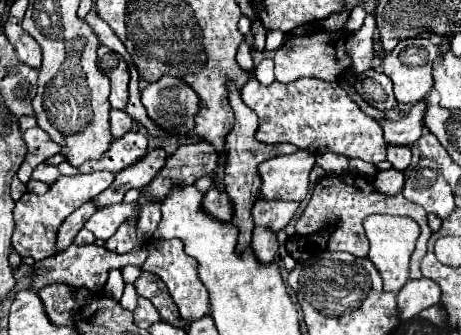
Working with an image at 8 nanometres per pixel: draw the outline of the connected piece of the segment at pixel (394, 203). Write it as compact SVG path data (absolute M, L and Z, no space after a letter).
M359 177L353 181L351 187L345 187L345 185L335 185L335 187L321 187L319 191L319 183L315 185L313 189L313 195L307 203L307 207L303 209L301 217L297 219L295 223L295 229L299 235L309 235L309 233L315 233L315 231L321 231L325 225L329 223L335 223L337 229L331 233L331 239L327 243L327 249L329 251L347 251L355 257L367 257L367 251L369 251L369 245L367 245L367 237L365 237L365 229L363 229L363 219L369 217L371 213L387 213L387 215L407 215L411 219L415 219L421 227L421 235L417 239L417 247L411 255L411 269L409 269L409 277L411 279L419 279L423 277L421 275L421 259L423 255L427 253L427 241L431 237L431 229L427 227L427 211L423 211L423 207L407 201L403 197L403 193L399 195L381 195L379 191L375 191L375 185L365 179L365 177Z

